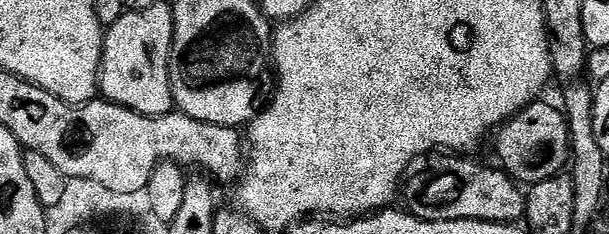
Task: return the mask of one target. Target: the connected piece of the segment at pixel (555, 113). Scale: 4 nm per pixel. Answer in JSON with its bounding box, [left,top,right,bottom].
[494,101,569,185]

